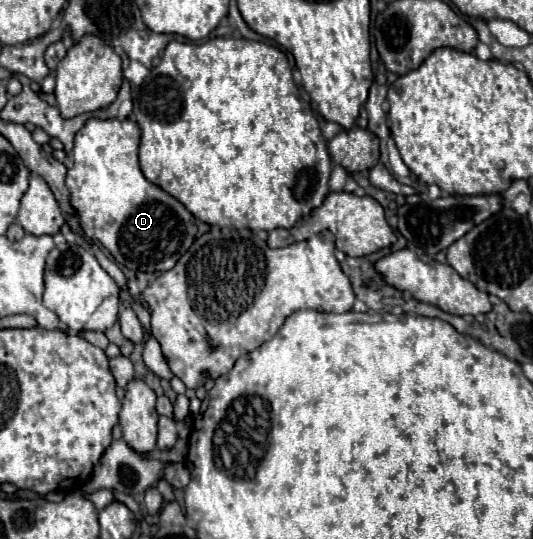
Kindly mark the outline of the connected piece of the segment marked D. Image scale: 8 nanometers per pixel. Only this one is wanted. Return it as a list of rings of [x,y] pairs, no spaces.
[[[90,118],[74,140],[74,166],[66,174],[70,202],[78,214],[86,236],[98,240],[116,260],[116,264],[140,272],[166,272],[192,246],[196,236],[196,218],[162,188],[148,182],[138,164],[140,128],[134,120],[96,120]]]

